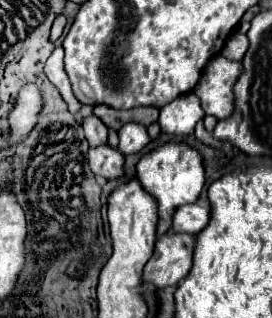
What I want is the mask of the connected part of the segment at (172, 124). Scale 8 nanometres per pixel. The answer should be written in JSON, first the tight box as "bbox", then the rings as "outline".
{"bbox":[160,94,204,136],"outline":[[[184,94],[160,110],[160,130],[172,136],[190,136],[194,134],[196,124],[204,118],[200,98],[196,94]]]}

